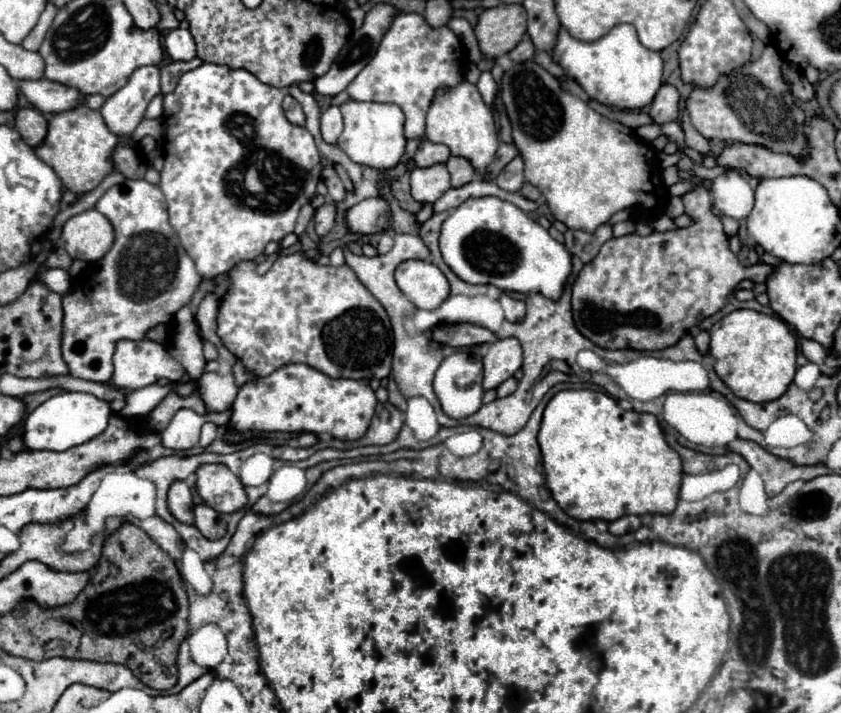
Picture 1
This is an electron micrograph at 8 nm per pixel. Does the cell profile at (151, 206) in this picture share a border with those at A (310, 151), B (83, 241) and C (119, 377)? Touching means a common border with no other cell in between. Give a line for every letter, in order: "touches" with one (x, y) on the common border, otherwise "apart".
A: touches (177, 234)
B: touches (113, 231)
C: touches (114, 349)

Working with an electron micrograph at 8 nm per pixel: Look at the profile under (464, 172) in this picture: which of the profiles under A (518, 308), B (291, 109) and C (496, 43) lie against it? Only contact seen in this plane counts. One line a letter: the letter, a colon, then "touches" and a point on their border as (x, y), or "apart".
A: apart
B: apart
C: apart

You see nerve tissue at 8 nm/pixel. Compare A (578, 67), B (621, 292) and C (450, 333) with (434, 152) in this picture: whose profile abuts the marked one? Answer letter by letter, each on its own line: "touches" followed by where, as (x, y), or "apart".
A: apart
B: apart
C: apart

